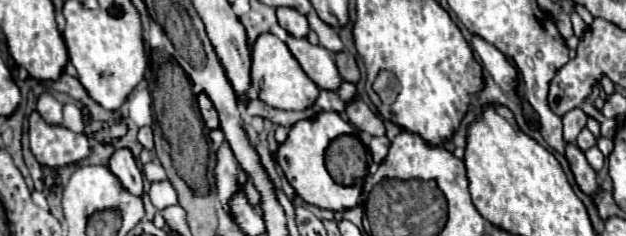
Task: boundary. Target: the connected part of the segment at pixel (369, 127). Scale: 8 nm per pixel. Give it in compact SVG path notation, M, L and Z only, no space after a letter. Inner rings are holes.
M356 99L354 103L350 103L346 107L346 115L348 115L348 121L358 131L364 131L368 135L386 135L384 121L362 99Z

